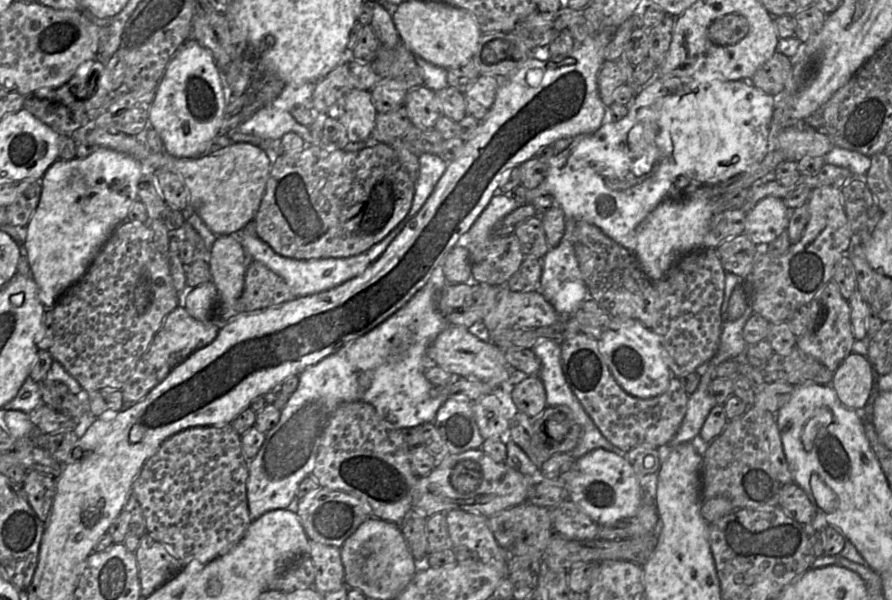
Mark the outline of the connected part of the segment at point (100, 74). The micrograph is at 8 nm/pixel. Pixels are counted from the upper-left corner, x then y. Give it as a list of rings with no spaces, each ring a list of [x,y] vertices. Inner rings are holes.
[[[97,58],[84,62],[76,70],[74,76],[61,87],[56,89],[41,89],[25,96],[23,107],[59,135],[70,137],[74,130],[84,127],[88,122],[97,118],[107,96],[114,92],[112,91],[105,62]],[[94,76],[96,76],[96,89],[94,93],[87,99],[78,99],[75,96],[75,87],[82,82],[89,81]]]

